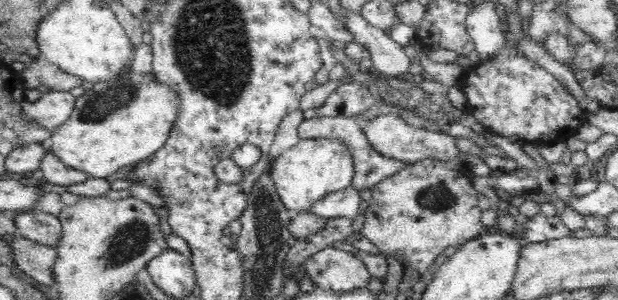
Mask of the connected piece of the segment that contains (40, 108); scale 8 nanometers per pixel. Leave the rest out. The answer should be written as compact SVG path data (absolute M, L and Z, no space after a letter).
M42 89L42 95L34 102L24 100L23 110L29 120L35 122L35 124L41 124L43 128L54 130L56 127L63 125L69 119L75 107L76 97L74 97L69 91L57 91L57 90L45 90Z

